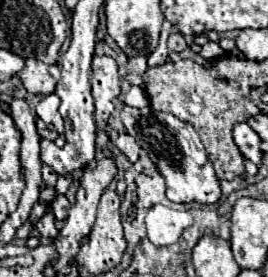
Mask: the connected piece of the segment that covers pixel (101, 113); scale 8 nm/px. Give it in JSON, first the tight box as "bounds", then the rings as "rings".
{"bounds":[90,56,120,153],"rings":[[[94,56],[90,83],[95,105],[94,117],[98,128],[96,153],[100,153],[109,143],[104,127],[115,110],[114,102],[117,101],[120,92],[116,62],[110,56]]]}

